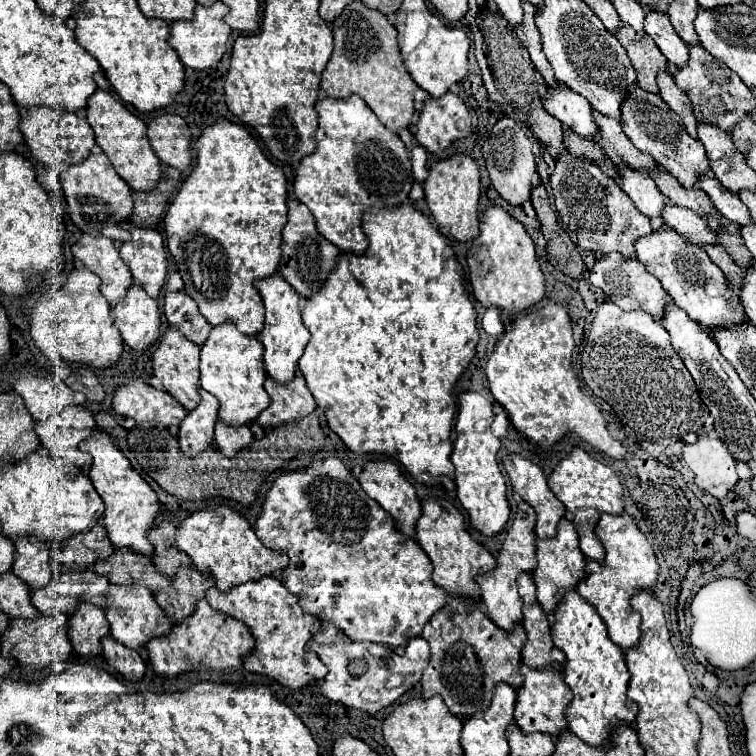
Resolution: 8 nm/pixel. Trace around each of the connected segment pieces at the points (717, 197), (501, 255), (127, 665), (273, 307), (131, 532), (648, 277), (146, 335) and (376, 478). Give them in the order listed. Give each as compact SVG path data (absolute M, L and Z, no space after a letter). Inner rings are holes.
M701 175L701 179L697 183L711 197L713 205L717 207L717 211L723 217L727 217L729 221L733 221L737 225L751 223L751 215L749 215L747 207L741 203L741 199L737 195L733 195L731 191L727 191L713 175Z
M489 205L481 215L481 235L473 241L467 253L467 263L473 297L483 307L501 307L507 313L521 313L537 305L545 295L545 277L539 269L535 243L525 227L503 207Z
M105 637L101 645L103 645L103 657L115 669L115 673L119 673L121 677L125 677L129 681L143 679L145 663L137 651L113 641L111 637Z
M273 275L273 279L271 277L261 279L255 283L255 287L259 289L265 305L265 329L259 333L259 339L265 347L265 371L275 383L285 385L295 377L297 361L303 355L303 349L309 341L309 331L303 325L301 311L299 311L301 297L281 275Z
M95 431L95 435L83 443L83 449L93 457L93 467L89 469L87 477L105 501L103 527L107 537L115 547L133 547L133 551L139 555L153 555L153 545L147 539L147 531L153 529L161 511L157 493L143 481L137 471L133 471L129 459L115 447L115 441L107 433Z
M613 253L613 255L601 255L593 269L589 271L591 273L591 283L599 289L605 291L605 295L615 303L619 305L623 311L633 311L633 309L639 309L639 311L645 311L649 315L655 315L655 319L661 317L663 313L663 305L671 303L671 297L667 295L667 291L661 287L661 283L641 265L641 261L637 257L623 257L621 253Z
M139 285L127 291L127 297L113 307L115 327L133 351L147 351L161 337L161 319L157 301L151 299Z
M369 461L367 467L361 473L359 479L363 491L375 499L395 521L395 527L407 535L407 537L415 537L415 523L421 517L421 501L415 493L415 487L403 477L403 473L399 471L399 467L391 461Z

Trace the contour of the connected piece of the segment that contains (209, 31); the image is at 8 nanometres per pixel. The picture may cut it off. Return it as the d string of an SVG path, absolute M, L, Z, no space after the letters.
M221 1L213 3L211 7L197 5L195 7L195 17L191 21L175 21L175 23L171 23L169 45L177 51L181 63L185 67L203 71L203 69L209 69L209 67L213 67L215 63L221 61L223 53L227 51L227 39L231 35L231 27L225 27L225 21L223 21L227 11L229 11L229 7L225 7Z

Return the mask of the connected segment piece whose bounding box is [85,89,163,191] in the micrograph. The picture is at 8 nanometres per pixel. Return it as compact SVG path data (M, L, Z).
M97 89L87 101L87 121L95 131L95 141L101 151L109 157L117 175L133 189L133 191L151 191L157 187L157 179L161 179L163 165L147 139L147 125L135 117L115 95Z

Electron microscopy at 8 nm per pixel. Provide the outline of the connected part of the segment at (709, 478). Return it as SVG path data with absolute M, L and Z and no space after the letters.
M699 435L697 443L683 447L683 459L695 475L695 485L721 499L739 481L735 459L721 439Z

